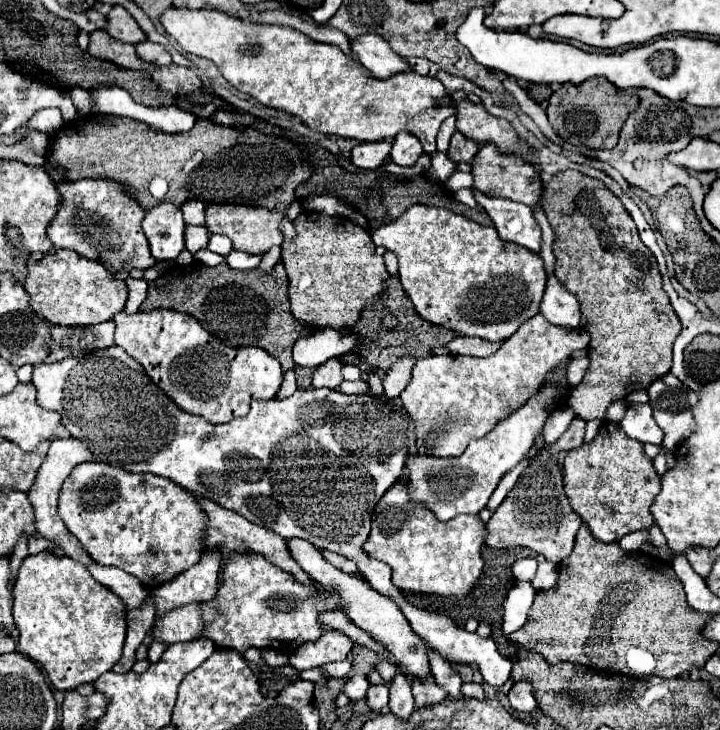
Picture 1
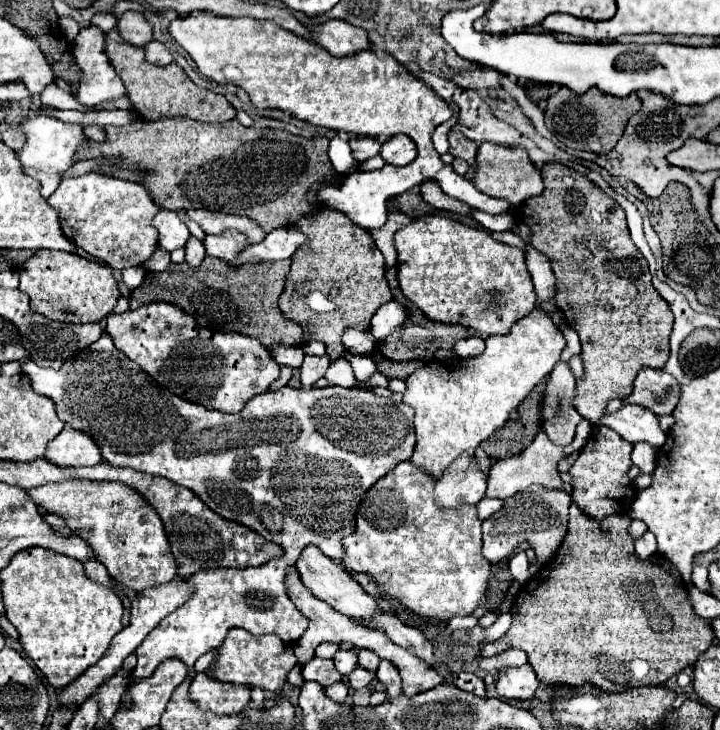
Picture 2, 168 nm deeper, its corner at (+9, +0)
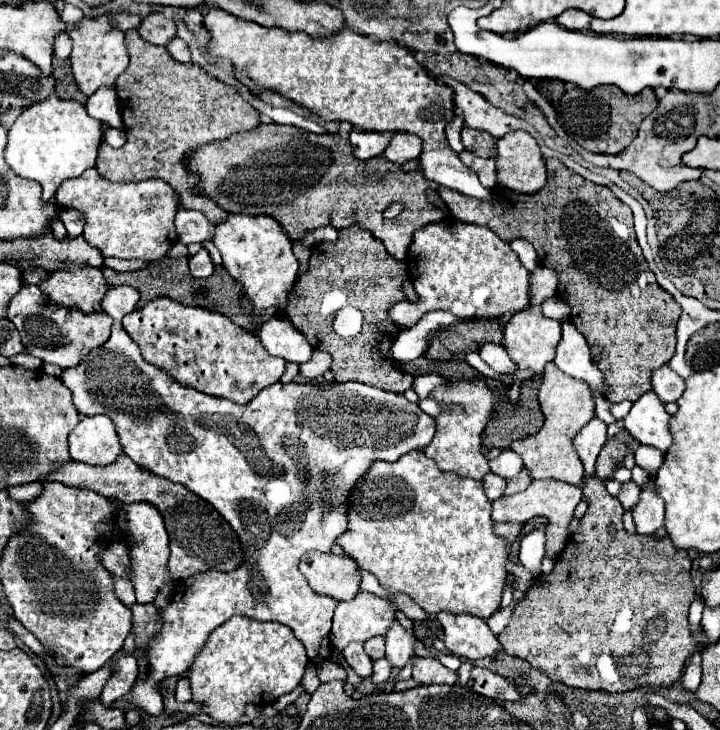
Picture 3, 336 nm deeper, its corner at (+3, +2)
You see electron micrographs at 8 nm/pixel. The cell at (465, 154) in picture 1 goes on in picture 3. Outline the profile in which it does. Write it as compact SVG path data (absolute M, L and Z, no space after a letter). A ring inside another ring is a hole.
M464 129L462 131L462 143L464 149L478 155L478 157L496 157L496 139L488 133L478 133L474 129Z

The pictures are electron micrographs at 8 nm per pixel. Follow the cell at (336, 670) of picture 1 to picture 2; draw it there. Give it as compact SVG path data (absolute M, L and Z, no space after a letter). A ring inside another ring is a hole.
M340 649L334 657L334 663L336 663L336 669L348 677L350 671L354 671L358 667L358 655L354 653L354 649Z

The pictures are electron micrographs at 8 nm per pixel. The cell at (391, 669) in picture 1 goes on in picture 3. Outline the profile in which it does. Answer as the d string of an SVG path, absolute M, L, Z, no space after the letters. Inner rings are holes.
M372 637L372 639L368 639L366 643L364 643L364 649L366 649L366 653L368 653L368 657L370 659L382 659L384 657L384 637Z

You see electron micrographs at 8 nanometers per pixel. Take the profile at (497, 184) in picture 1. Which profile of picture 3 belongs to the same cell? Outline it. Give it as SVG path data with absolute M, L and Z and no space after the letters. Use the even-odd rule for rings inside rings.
M512 131L496 143L496 185L532 195L546 185L544 157L536 139L526 131Z

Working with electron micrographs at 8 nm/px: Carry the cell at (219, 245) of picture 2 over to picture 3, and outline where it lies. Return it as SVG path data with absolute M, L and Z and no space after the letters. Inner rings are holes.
M230 213L224 223L216 225L216 235L212 241L222 255L222 265L236 281L244 285L246 297L254 303L256 309L276 307L278 311L284 311L296 281L298 261L292 253L290 239L282 233L280 225L272 217Z

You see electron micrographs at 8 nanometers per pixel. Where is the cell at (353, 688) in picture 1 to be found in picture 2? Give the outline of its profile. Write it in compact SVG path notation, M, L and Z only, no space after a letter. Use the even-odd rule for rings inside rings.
M356 667L350 677L348 677L348 685L352 689L362 689L362 687L368 687L372 681L376 679L376 673L374 671L366 671L362 667Z

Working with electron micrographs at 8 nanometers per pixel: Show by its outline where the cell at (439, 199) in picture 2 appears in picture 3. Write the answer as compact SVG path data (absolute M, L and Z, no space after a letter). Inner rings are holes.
M548 159L546 169L546 187L534 195L518 195L502 187L494 187L492 203L464 197L462 193L456 193L446 187L438 187L438 195L456 219L488 227L504 241L526 239L534 245L540 265L550 267L558 275L556 297L570 305L570 321L576 325L576 329L586 337L590 345L592 361L604 375L604 397L612 403L620 403L624 399L634 403L640 395L652 389L650 371L666 365L672 359L676 347L676 321L682 309L674 301L674 297L670 297L670 293L660 289L660 285L656 283L654 273L650 271L642 255L642 249L636 241L632 211L620 199L616 199L608 187L584 179L558 159Z

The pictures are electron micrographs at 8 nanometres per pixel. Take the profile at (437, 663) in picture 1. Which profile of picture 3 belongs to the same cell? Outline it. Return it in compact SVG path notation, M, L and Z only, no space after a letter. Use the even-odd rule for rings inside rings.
M362 591L352 601L340 601L334 611L330 643L344 649L348 643L364 643L370 637L386 635L396 623L396 609L388 599Z

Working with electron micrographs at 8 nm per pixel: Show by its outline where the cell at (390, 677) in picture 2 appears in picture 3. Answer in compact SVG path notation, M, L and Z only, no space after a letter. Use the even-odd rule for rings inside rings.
M400 623L392 625L392 629L386 633L386 657L394 669L402 669L412 657L414 635L408 633Z

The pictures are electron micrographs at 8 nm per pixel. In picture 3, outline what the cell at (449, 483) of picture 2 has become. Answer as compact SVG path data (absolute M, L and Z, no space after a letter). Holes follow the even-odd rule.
M486 475L482 483L484 483L484 493L490 501L498 499L504 493L504 487L506 487L506 481L498 475Z

